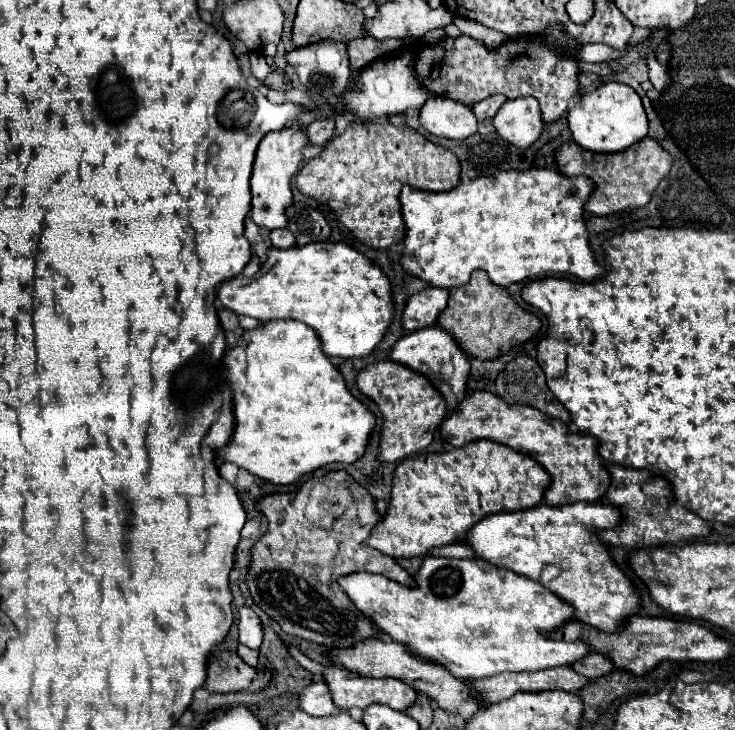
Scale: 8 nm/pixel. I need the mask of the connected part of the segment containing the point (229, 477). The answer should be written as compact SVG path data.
M217 461L217 467L219 474L222 478L225 478L229 483L234 484L237 474L239 472L239 467L231 462Z

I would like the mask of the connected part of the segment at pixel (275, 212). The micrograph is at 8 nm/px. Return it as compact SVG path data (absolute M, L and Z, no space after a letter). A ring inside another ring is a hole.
M291 128L279 130L279 132L269 132L255 156L253 164L253 174L251 174L251 192L253 192L253 210L251 218L257 226L265 226L269 230L277 228L287 228L289 218L287 218L287 208L293 204L293 190L291 190L291 178L297 174L301 162L303 162L303 146L307 146L307 134L305 132L295 132Z

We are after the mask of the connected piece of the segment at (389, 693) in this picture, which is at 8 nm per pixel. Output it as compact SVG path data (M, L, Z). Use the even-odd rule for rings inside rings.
M289 646L289 652L297 656L295 660L297 660L303 668L311 670L313 674L323 674L323 676L325 676L325 682L327 682L327 686L329 686L329 690L331 690L331 694L333 694L333 702L335 702L335 706L341 708L341 710L347 710L347 708L351 708L351 706L357 706L357 708L365 710L369 704L377 702L377 704L387 704L387 706L391 706L393 710L405 712L409 706L413 706L413 702L415 702L415 698L417 698L417 692L415 692L409 684L405 684L403 680L397 680L397 678L359 676L357 672L351 672L351 670L347 670L347 668L341 668L341 666L325 668L325 666L321 666L321 664L317 664L317 662L309 660L305 654L301 654L299 648Z

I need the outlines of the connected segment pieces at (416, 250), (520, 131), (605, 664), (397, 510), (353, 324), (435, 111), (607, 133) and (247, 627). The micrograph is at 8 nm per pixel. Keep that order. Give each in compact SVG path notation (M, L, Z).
M557 168L499 170L491 176L479 176L455 186L449 192L425 192L411 186L401 190L401 214L407 226L403 268L423 278L431 286L459 288L467 284L473 270L481 268L489 278L507 288L513 282L547 274L573 274L581 280L593 280L605 272L595 260L585 226L585 204L595 190L595 182L587 176L565 176Z
M515 98L503 104L493 118L493 126L501 138L517 148L531 146L543 132L539 102L535 98Z
M595 652L595 654L589 654L589 656L585 656L583 660L575 662L573 668L575 668L575 672L579 672L579 674L591 678L591 680L595 680L595 678L601 678L601 676L609 674L615 666L613 666L611 658L601 656L601 654Z
M477 440L473 444L453 448L447 452L437 454L419 454L405 458L393 478L393 490L391 490L391 502L389 510L379 522L371 536L369 544L377 548L379 552L399 560L399 558L415 558L415 556L427 556L433 548L441 548L447 544L455 544L457 540L465 540L467 532L487 518L489 514L499 512L515 512L515 510L527 510L543 502L545 490L551 482L551 476L545 472L541 464L537 464L533 458L523 456L515 452L509 446L503 446L493 440Z
M329 240L289 250L269 248L267 256L253 282L235 278L231 280L233 284L219 286L217 298L225 308L261 322L305 322L319 334L329 358L365 358L383 340L391 326L395 304L387 276L367 256L343 242Z
M433 96L427 100L427 104L421 108L419 120L427 132L439 138L465 140L477 134L477 118L473 110L445 96Z
M609 82L593 92L581 96L581 100L567 114L573 140L591 152L621 152L647 136L649 120L643 110L639 94L621 82Z
M243 606L239 610L239 642L249 646L249 648L259 648L263 642L263 626L257 616L249 606Z

